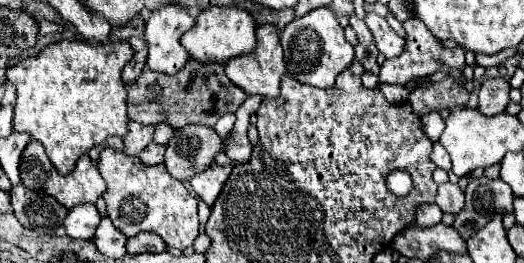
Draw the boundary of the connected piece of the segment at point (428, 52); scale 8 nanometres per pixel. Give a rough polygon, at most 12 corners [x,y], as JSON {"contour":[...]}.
{"contour":[[414,17],[406,49],[380,65],[380,83],[406,85],[464,69],[464,49],[442,47]]}

